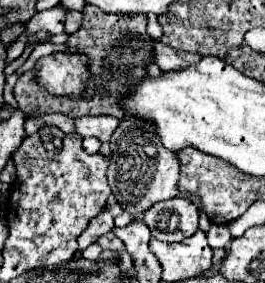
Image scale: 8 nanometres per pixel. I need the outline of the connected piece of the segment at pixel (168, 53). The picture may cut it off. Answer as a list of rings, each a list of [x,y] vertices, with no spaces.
[[[161,42],[155,44],[155,64],[163,70],[163,72],[175,72],[179,68],[187,68],[191,64],[197,64],[203,56],[199,54],[191,54],[191,52],[179,52],[175,48],[169,48]]]

